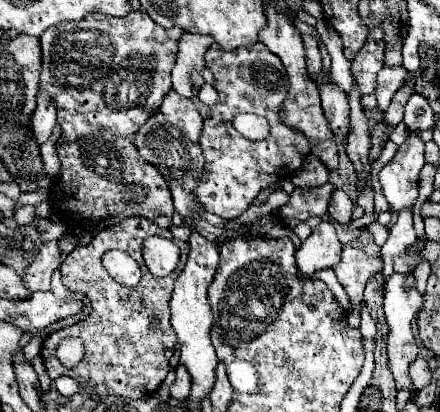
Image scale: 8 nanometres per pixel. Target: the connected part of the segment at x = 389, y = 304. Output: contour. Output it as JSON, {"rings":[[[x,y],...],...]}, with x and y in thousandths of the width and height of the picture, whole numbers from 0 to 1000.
{"rings":[[[939,653],[930,663],[893,663],[880,682],[875,682],[875,731],[870,731],[870,755],[875,755],[875,774],[884,789],[884,813],[880,813],[880,852],[884,852],[884,891],[893,905],[893,920],[902,930],[902,944],[911,939],[930,939],[934,959],[943,959],[943,939],[934,930],[930,915],[930,881],[948,867],[952,842],[943,833],[939,803],[934,803],[934,779],[943,774],[943,765],[957,755],[961,745],[961,716],[948,706],[948,697],[930,697],[920,701],[920,677],[939,667]]]}

